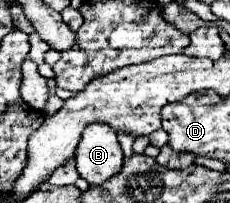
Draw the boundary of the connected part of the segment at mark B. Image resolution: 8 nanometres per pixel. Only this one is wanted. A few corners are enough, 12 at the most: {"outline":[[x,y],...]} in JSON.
{"outline":[[84,128],[76,168],[88,184],[120,172],[122,148],[112,128]]}

